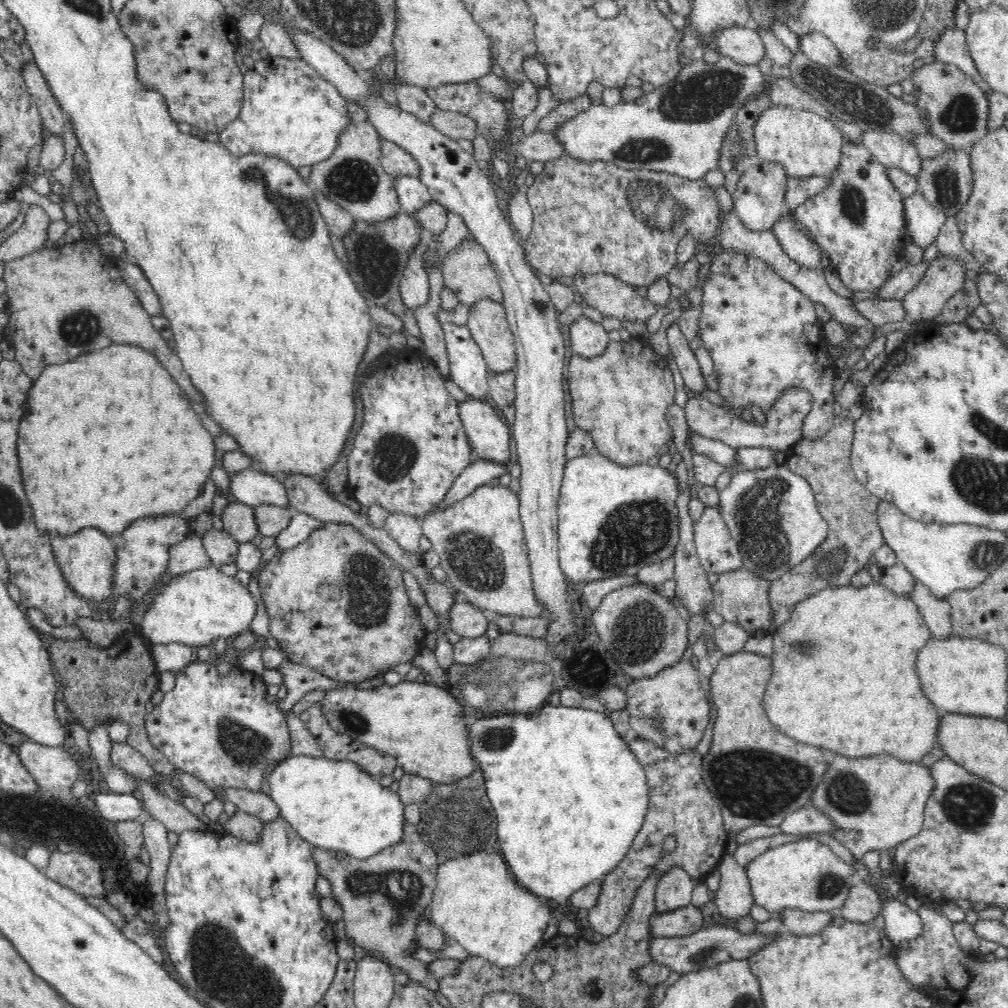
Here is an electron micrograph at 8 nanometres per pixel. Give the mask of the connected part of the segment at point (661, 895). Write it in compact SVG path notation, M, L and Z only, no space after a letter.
M680 868L668 871L668 874L655 886L655 912L666 914L668 911L690 905L692 889L696 884L696 880L690 879Z

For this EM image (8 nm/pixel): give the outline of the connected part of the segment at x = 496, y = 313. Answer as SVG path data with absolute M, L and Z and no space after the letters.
M479 300L469 308L465 324L494 373L512 371L517 365L515 340L505 315L502 303Z

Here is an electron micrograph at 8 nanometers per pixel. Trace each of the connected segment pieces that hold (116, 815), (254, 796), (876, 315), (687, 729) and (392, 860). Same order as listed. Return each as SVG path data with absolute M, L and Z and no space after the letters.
M99 793L93 796L92 803L100 816L111 822L141 820L146 816L143 803L132 794Z
M224 788L227 800L237 806L237 810L253 814L263 823L272 823L280 817L280 809L276 803L272 803L269 796L263 792L250 789Z
M874 299L854 300L854 309L862 313L876 327L881 327L890 322L898 322L908 319L902 301L896 299Z
M680 661L662 669L652 678L633 679L631 685L624 688L632 732L638 732L638 736L653 740L672 752L696 748L712 714L698 675L699 670L690 661Z
M404 821L401 841L397 841L395 845L388 845L379 853L365 859L357 859L348 855L344 858L336 858L335 853L320 847L310 849L310 858L316 863L319 876L326 878L331 884L331 895L343 912L341 919L344 921L348 941L353 946L369 952L369 956L383 960L390 967L402 968L408 978L424 988L433 993L438 992L439 979L432 975L427 963L406 952L408 947L416 945L416 924L419 916L426 914L426 909L432 902L436 888L437 866L440 863L437 852L422 840L417 831L417 825Z

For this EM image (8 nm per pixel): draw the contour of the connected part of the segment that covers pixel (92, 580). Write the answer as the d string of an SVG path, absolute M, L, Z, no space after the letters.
M92 528L76 535L50 537L54 560L65 579L66 586L85 602L102 604L112 596L113 576L115 575L116 544L115 539Z

